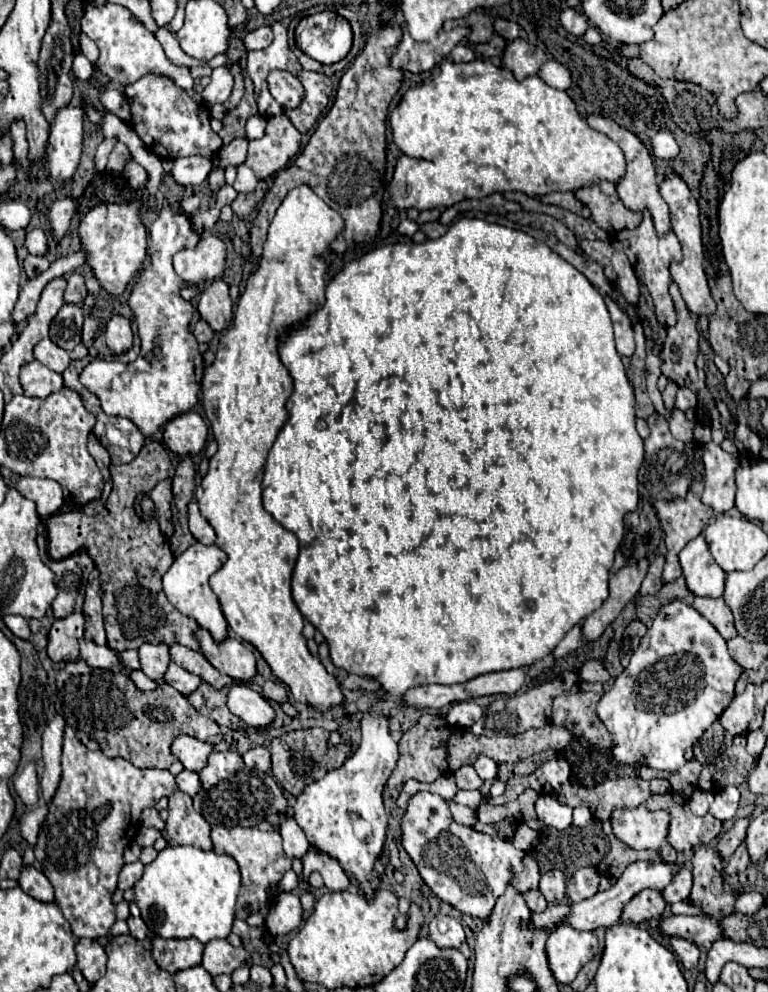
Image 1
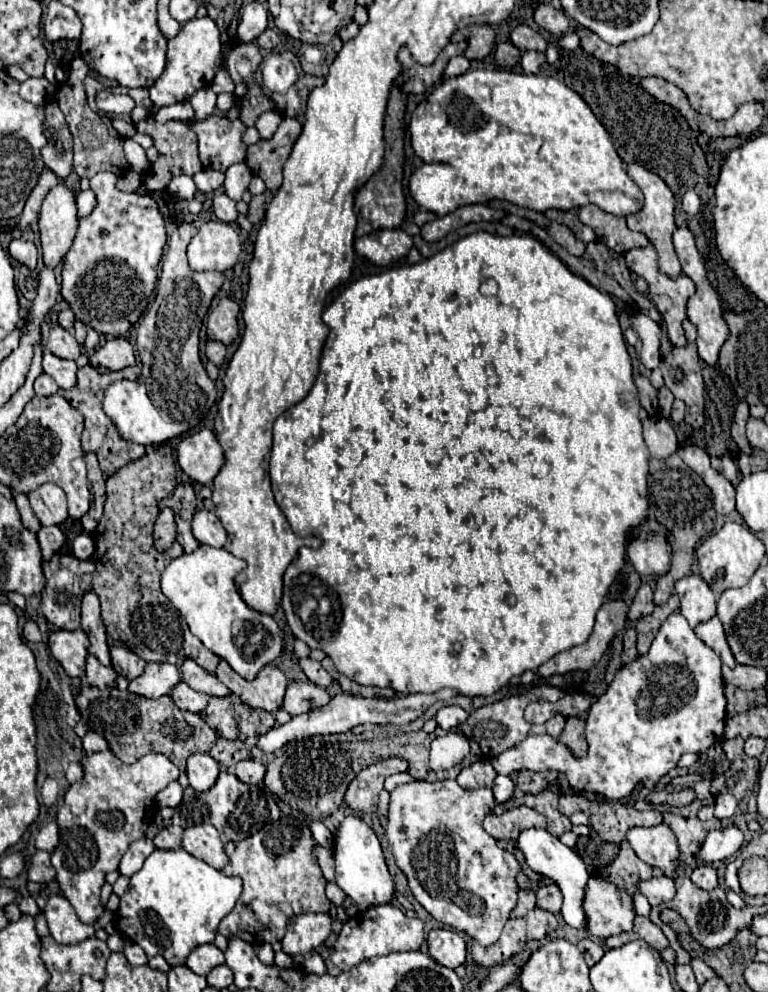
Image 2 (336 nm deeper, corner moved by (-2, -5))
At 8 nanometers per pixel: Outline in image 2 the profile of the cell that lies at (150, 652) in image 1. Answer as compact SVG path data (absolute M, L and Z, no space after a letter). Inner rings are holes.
M147 662L145 672L129 684L129 690L145 698L161 698L169 694L181 680L181 672L175 664Z

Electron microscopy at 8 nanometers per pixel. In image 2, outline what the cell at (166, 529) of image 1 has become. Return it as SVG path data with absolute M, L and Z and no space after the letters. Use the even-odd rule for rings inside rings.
M163 508L155 522L155 548L159 552L171 548L175 542L175 514L171 508Z

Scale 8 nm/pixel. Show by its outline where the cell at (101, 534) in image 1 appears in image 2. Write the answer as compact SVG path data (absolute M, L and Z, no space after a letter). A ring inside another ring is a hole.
M157 446L153 452L121 466L107 478L105 512L95 530L93 562L97 570L93 574L93 592L101 600L101 618L115 644L127 646L145 662L169 662L181 666L185 658L191 658L207 672L213 672L219 656L207 650L203 642L189 632L183 616L159 588L159 578L165 566L183 554L183 548L177 542L165 552L159 552L153 546L153 522L159 514L159 502L173 494L175 484L177 470L169 446Z

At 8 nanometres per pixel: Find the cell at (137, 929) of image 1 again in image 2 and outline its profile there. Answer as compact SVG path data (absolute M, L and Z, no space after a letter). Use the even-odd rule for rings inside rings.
M127 942L123 954L125 954L127 960L129 960L131 964L135 964L135 966L147 964L147 954L145 954L145 950L143 950L139 944L135 944L135 942Z

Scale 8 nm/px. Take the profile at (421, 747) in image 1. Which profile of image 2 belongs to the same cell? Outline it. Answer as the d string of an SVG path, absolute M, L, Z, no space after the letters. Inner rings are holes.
M387 758L363 768L357 774L357 778L349 784L345 794L345 804L351 806L355 812L365 812L365 814L375 812L385 778L407 770L409 762L405 758Z

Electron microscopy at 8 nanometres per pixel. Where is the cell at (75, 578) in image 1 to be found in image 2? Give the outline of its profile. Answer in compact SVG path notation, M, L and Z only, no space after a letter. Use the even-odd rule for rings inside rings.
M55 554L51 560L43 562L43 572L47 578L47 586L43 590L41 610L45 618L63 630L77 630L81 620L81 598L91 590L91 576L95 572L95 564L91 560L79 560L69 554Z

